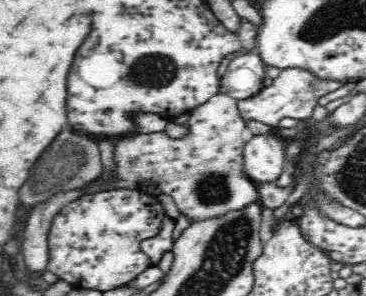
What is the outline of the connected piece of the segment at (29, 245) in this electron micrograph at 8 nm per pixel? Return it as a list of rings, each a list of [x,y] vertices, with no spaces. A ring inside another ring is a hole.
[[[81,189],[75,192],[66,192],[54,196],[45,204],[36,206],[36,209],[28,216],[24,238],[21,239],[21,253],[23,261],[29,273],[44,272],[48,265],[48,235],[51,230],[54,217],[57,216],[68,204],[79,199]]]

